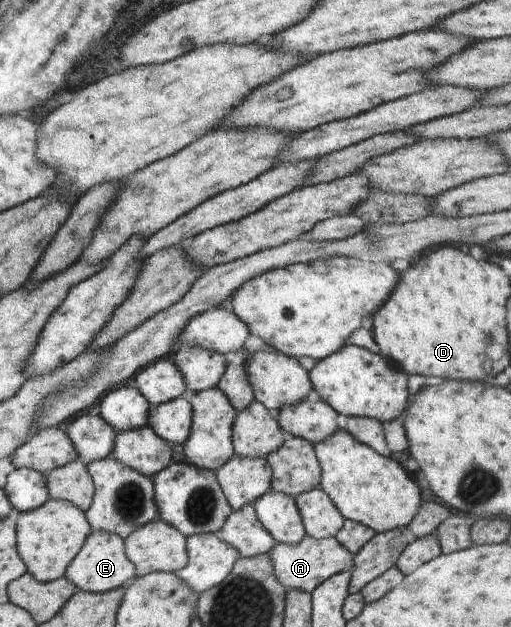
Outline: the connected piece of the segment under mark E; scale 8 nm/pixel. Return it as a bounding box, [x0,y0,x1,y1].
[65,531,136,593]

